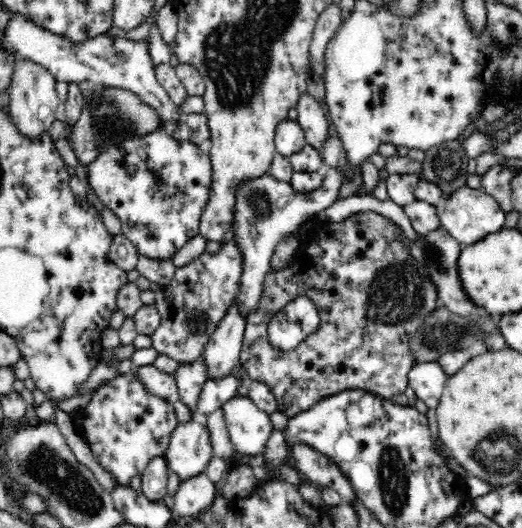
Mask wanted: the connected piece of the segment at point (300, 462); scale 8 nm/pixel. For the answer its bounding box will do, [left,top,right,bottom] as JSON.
[289,443,356,502]

